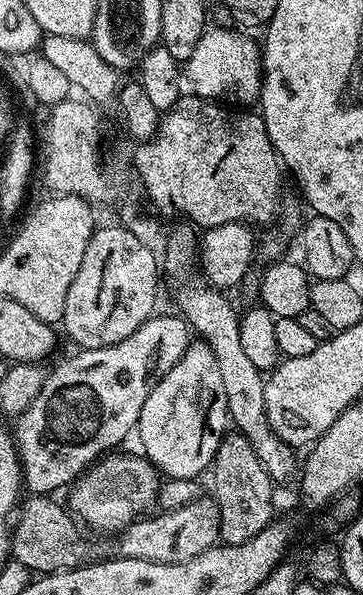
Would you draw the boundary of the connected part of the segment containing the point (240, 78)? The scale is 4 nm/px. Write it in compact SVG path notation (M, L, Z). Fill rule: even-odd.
M203 30L200 44L196 44L192 56L184 63L184 78L188 86L190 81L194 89L191 91L197 97L219 104L233 104L238 108L250 108L257 103L262 87L262 52L259 43L254 43L246 35L249 33L234 30Z

